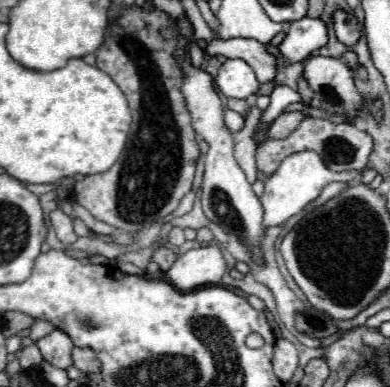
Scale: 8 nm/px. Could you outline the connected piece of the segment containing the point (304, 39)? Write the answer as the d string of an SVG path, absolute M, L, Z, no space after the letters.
M305 16L289 24L283 42L277 46L279 62L283 66L303 62L311 52L319 50L325 44L327 44L327 26L321 20Z

